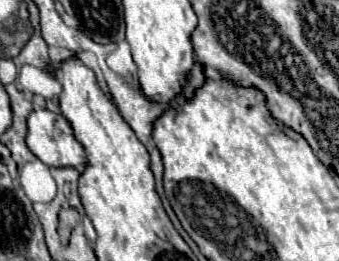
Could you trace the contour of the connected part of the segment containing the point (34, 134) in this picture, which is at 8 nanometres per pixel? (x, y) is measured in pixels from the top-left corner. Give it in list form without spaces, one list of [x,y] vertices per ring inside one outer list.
[[[36,109],[28,117],[26,143],[48,167],[74,167],[84,171],[88,165],[84,147],[74,137],[70,123],[48,109]]]

